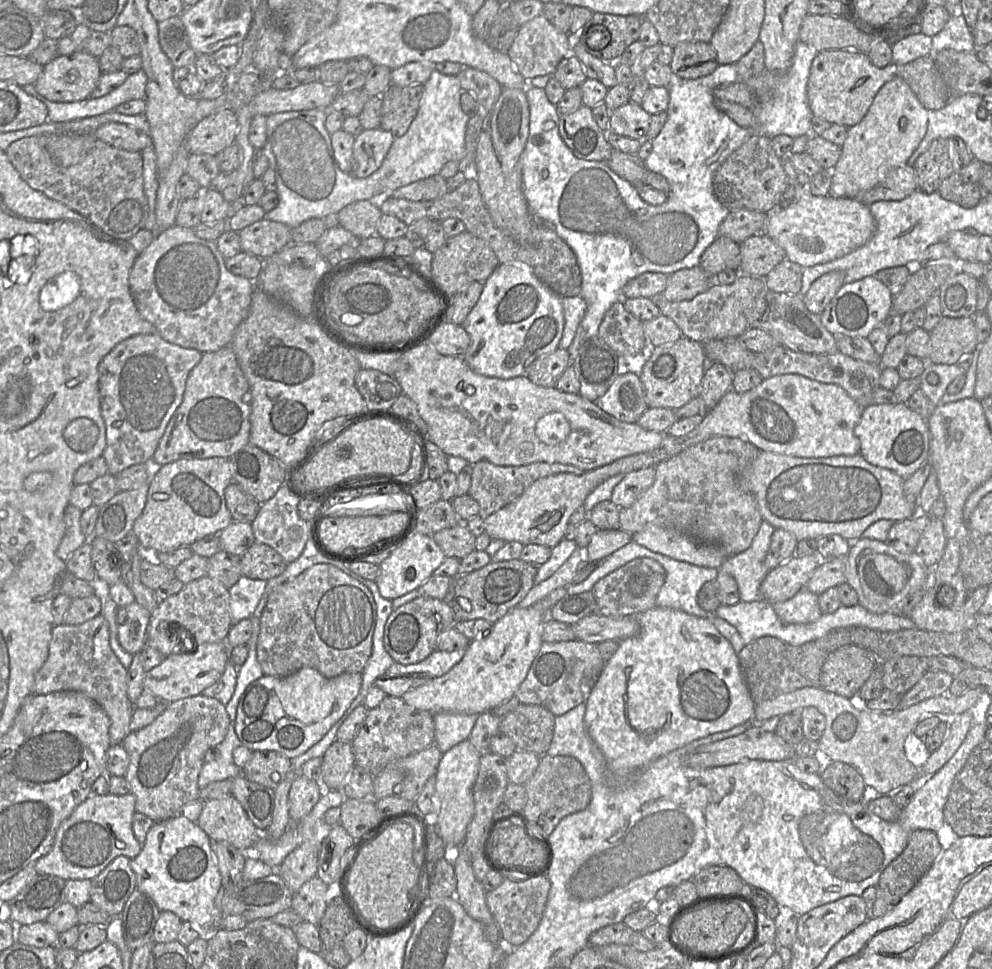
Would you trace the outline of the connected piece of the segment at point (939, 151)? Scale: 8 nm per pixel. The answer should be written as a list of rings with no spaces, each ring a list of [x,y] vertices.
[[[958,137],[938,138],[915,161],[917,191],[936,192],[940,184],[953,172],[960,174],[974,156]]]

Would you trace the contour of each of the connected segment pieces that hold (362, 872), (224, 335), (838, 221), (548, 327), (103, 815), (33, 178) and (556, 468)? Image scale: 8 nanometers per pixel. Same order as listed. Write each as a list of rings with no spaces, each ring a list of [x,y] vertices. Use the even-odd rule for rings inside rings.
[[[396,821],[386,825],[371,842],[358,851],[346,878],[346,887],[355,909],[366,922],[374,927],[384,928],[398,923],[406,916],[417,877],[418,866],[414,862],[414,826]]]
[[[176,224],[164,231],[157,232],[151,244],[139,253],[129,274],[129,288],[134,303],[140,315],[155,327],[156,334],[167,342],[184,348],[196,349],[201,353],[214,352],[230,345],[238,326],[248,315],[251,297],[255,287],[256,285],[253,280],[234,275],[226,268],[225,258],[218,251],[215,241],[201,239],[194,234],[192,228],[184,228]]]
[[[782,158],[782,167],[786,173],[789,185],[795,188],[795,198],[788,205],[782,205],[768,213],[764,234],[770,237],[785,252],[786,258],[801,265],[810,267],[841,258],[864,245],[874,234],[876,222],[869,206],[853,198],[835,198],[830,195],[815,196],[808,186],[803,186],[797,180],[797,171],[788,158]]]
[[[521,261],[499,264],[461,325],[470,337],[464,361],[471,370],[488,377],[526,376],[526,370],[537,358],[559,348],[564,325],[560,296],[543,284],[530,266]]]
[[[126,794],[116,796],[91,795],[78,805],[57,830],[48,854],[34,863],[39,875],[55,875],[64,880],[91,880],[100,874],[116,857],[135,858],[142,850],[132,830],[136,798]]]
[[[30,136],[11,143],[5,150],[13,167],[31,188],[81,214],[114,238],[128,241],[148,226],[151,209],[144,192],[140,152],[118,149],[96,139],[80,163],[64,167],[51,157],[45,144],[46,136]]]
[[[481,460],[472,464],[471,484],[468,494],[479,504],[478,515],[484,520],[492,513],[517,499],[534,481],[559,473],[581,475],[584,471],[576,466],[558,462],[534,462],[522,466],[498,466],[486,460]]]

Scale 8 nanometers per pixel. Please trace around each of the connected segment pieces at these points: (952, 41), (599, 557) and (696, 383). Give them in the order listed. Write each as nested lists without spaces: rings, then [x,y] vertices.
[[[950,15],[944,28],[931,38],[932,48],[929,55],[934,55],[943,49],[976,53],[973,36],[966,25],[964,16],[955,17]]]
[[[620,528],[598,529],[586,549],[588,561],[602,561],[632,540],[632,535]]]
[[[683,336],[675,342],[654,347],[639,374],[648,407],[676,410],[699,396],[705,361],[708,360],[702,344]]]

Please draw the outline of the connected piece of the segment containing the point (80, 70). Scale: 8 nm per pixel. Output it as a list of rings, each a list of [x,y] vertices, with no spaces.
[[[77,51],[71,55],[58,55],[43,66],[43,73],[33,86],[38,94],[50,101],[69,103],[90,98],[101,75],[98,58],[86,51]]]

